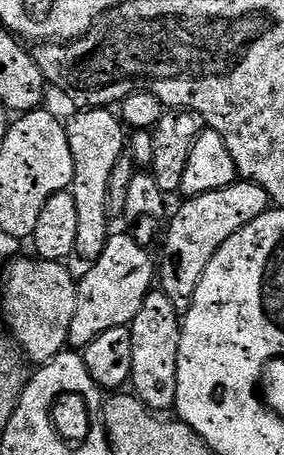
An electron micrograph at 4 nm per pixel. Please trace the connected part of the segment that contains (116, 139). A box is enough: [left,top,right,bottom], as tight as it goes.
[67,108,127,264]

